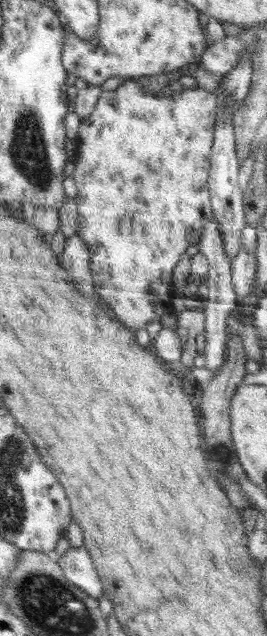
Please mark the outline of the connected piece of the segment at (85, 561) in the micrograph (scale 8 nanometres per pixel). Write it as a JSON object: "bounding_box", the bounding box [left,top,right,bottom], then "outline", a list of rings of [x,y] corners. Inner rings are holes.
{"bounding_box":[53,546,103,599],"outline":[[[70,546],[63,557],[53,556],[60,564],[68,581],[97,599],[103,594],[101,580],[95,570],[92,555],[87,548]]]}

